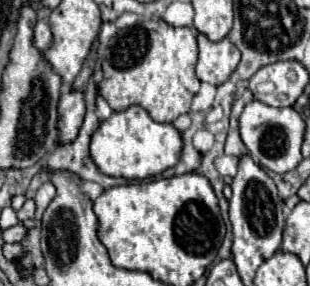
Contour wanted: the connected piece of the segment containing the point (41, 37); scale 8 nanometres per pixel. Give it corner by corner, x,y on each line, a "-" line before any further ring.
40,20
40,22
36,24
36,28
34,28
34,44
36,44
36,48
40,48
40,50
50,48
50,44
52,44
52,32
50,32
50,24
48,24
48,22

